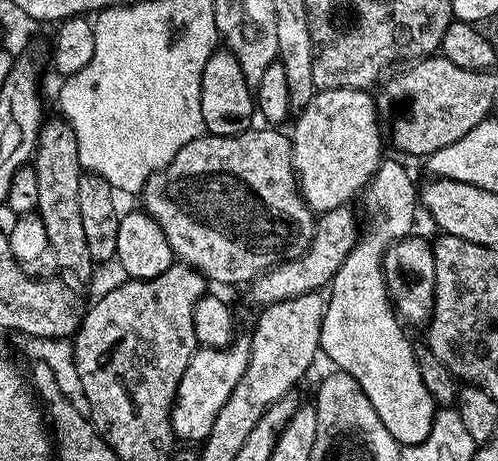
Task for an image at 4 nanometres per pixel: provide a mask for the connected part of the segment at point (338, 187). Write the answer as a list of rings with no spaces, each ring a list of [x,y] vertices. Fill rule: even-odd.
[[[326,89],[317,90],[316,96],[306,105],[303,111],[295,116],[291,124],[290,142],[292,145],[292,164],[296,170],[296,181],[300,194],[308,208],[314,213],[333,211],[339,207],[351,204],[352,198],[359,196],[369,183],[373,182],[376,170],[381,170],[380,150],[384,143],[380,140],[380,123],[378,118],[378,103],[368,96],[364,89]]]

